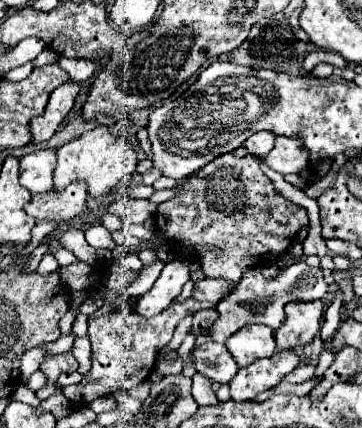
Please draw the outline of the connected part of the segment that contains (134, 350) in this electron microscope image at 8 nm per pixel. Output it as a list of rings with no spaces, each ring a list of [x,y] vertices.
[[[203,279],[203,281],[195,283],[195,291],[189,301],[185,301],[185,303],[173,301],[171,307],[163,311],[163,315],[157,315],[153,319],[141,319],[141,315],[137,315],[135,311],[129,311],[129,309],[117,309],[103,317],[91,319],[89,321],[89,339],[91,339],[91,349],[93,349],[93,355],[91,355],[93,367],[79,385],[63,387],[61,389],[63,395],[71,403],[89,405],[97,397],[105,397],[105,395],[111,395],[111,393],[117,393],[123,389],[131,389],[131,387],[143,383],[153,373],[157,355],[171,341],[177,323],[187,313],[217,307],[217,303],[231,291],[233,291],[233,287],[225,279]]]

